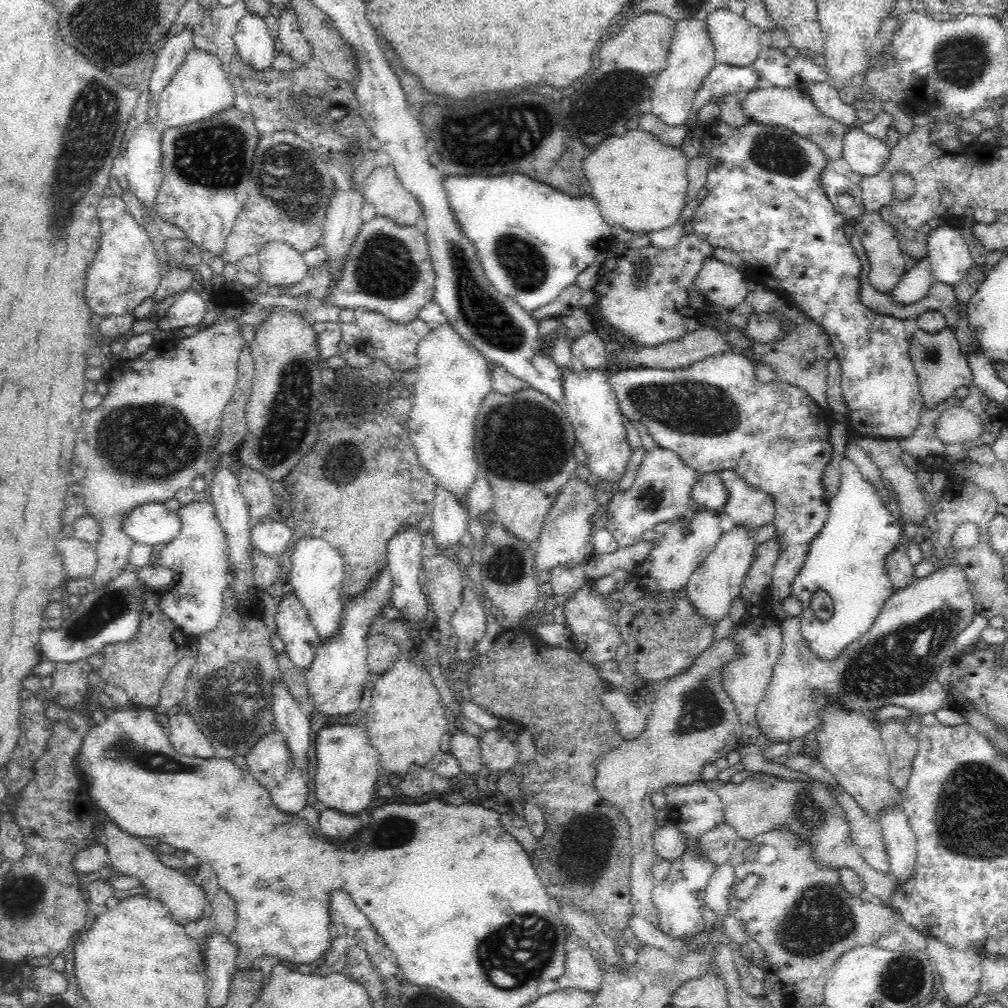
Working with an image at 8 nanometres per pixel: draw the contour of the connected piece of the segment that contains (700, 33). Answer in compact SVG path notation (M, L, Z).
M682 20L675 22L670 53L666 68L658 73L649 100L652 113L668 126L684 125L688 121L694 102L706 75L715 67L715 49L708 35L707 22L704 20Z

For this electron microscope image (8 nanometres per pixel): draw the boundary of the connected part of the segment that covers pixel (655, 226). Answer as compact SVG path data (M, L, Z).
M630 129L626 134L611 136L604 139L592 152L583 160L582 168L586 180L593 188L592 198L596 201L598 210L608 226L620 226L632 234L643 231L662 230L672 226L680 212L686 206L686 157L680 148L674 148L664 144L648 132L638 129Z

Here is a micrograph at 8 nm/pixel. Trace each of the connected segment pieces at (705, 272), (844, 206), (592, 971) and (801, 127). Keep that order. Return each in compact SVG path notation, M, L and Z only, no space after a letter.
M712 256L703 260L693 283L708 302L725 308L727 313L736 308L747 293L744 274L732 264L720 262Z
M826 168L820 174L820 187L824 189L836 212L844 215L849 221L865 211L859 185L852 183L846 174L838 174Z
M584 944L581 947L568 950L565 954L565 972L554 982L540 984L536 999L547 993L560 991L562 988L576 988L585 992L597 992L601 987L604 974L598 959Z
M772 86L748 90L740 102L740 107L748 120L754 120L757 124L784 126L808 138L824 151L826 158L830 161L842 156L843 138L848 128L821 114L806 90L801 90L798 86L790 88Z

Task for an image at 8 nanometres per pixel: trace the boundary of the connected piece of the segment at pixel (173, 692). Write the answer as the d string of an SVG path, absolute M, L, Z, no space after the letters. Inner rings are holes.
M188 648L185 655L174 665L168 674L166 682L162 685L159 702L154 709L156 714L164 714L172 706L182 704L185 696L187 678L190 670L196 664L197 651Z

